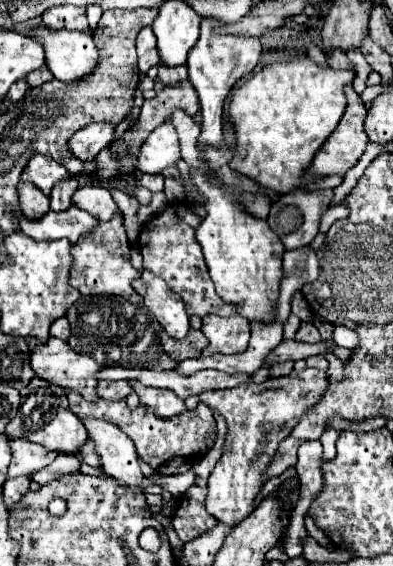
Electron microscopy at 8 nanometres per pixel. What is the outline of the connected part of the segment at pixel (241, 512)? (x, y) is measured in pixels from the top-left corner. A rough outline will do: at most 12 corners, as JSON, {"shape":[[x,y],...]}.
{"shape":[[306,367],[206,391],[226,417],[206,511],[236,527],[254,511],[286,435],[326,393]]}

